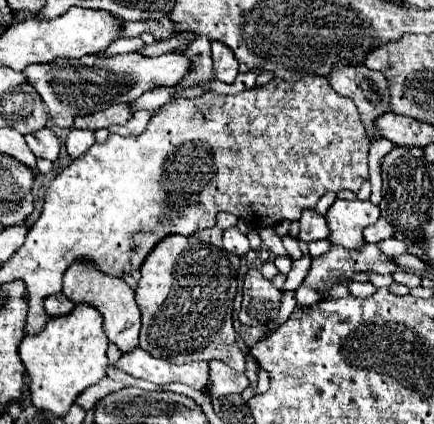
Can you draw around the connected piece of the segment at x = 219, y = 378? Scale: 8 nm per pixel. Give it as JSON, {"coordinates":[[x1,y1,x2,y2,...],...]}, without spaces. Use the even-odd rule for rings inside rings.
{"coordinates":[[210,361,210,363,212,363,212,377,210,385,204,389,206,395,240,393,238,387,248,387,248,379,244,373,230,369,224,361]]}

